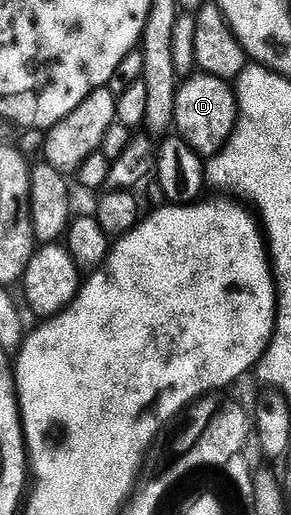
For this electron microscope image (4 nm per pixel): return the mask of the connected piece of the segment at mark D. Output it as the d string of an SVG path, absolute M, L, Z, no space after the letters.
M196 73L178 86L172 113L173 130L204 157L215 155L232 134L236 123L236 99L233 88L213 75Z

